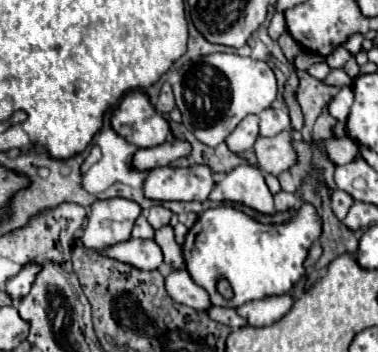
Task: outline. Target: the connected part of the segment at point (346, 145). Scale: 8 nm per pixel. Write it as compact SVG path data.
M331 137L331 139L323 141L323 147L325 147L325 153L327 153L329 161L335 163L335 165L347 165L347 163L355 161L357 155L359 155L357 143L349 137L345 137L345 139Z

